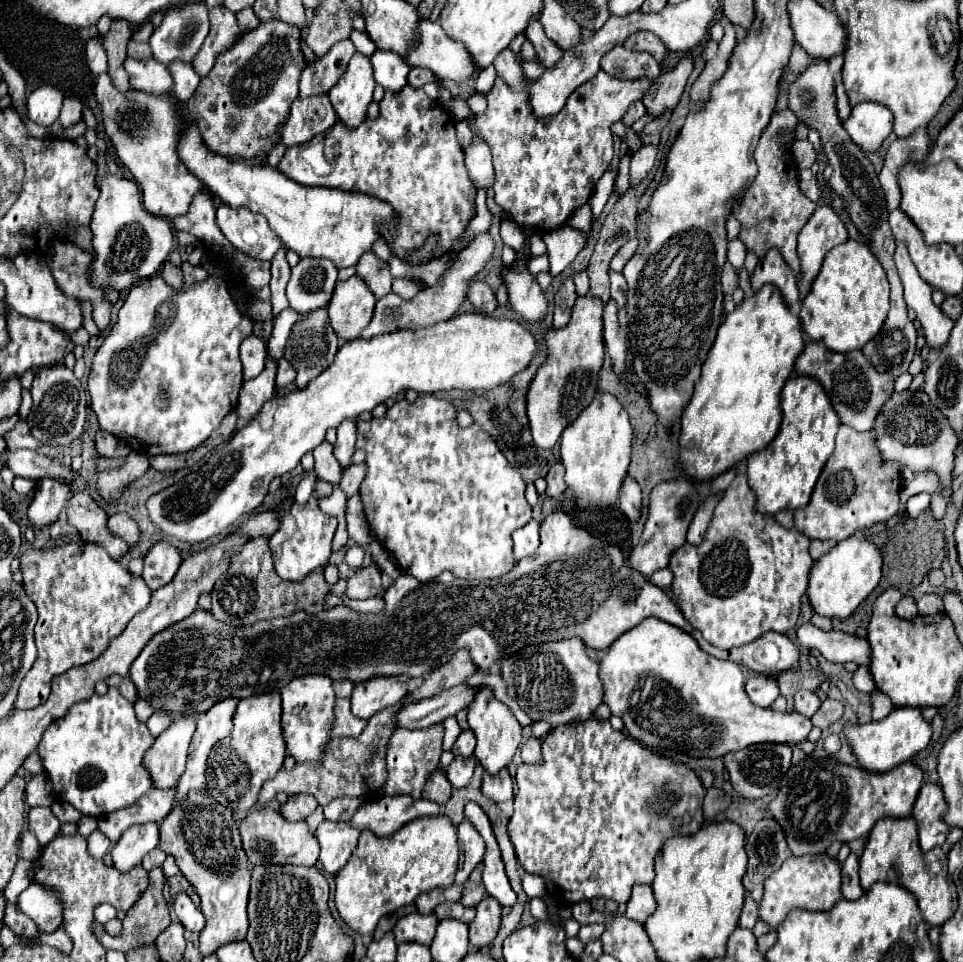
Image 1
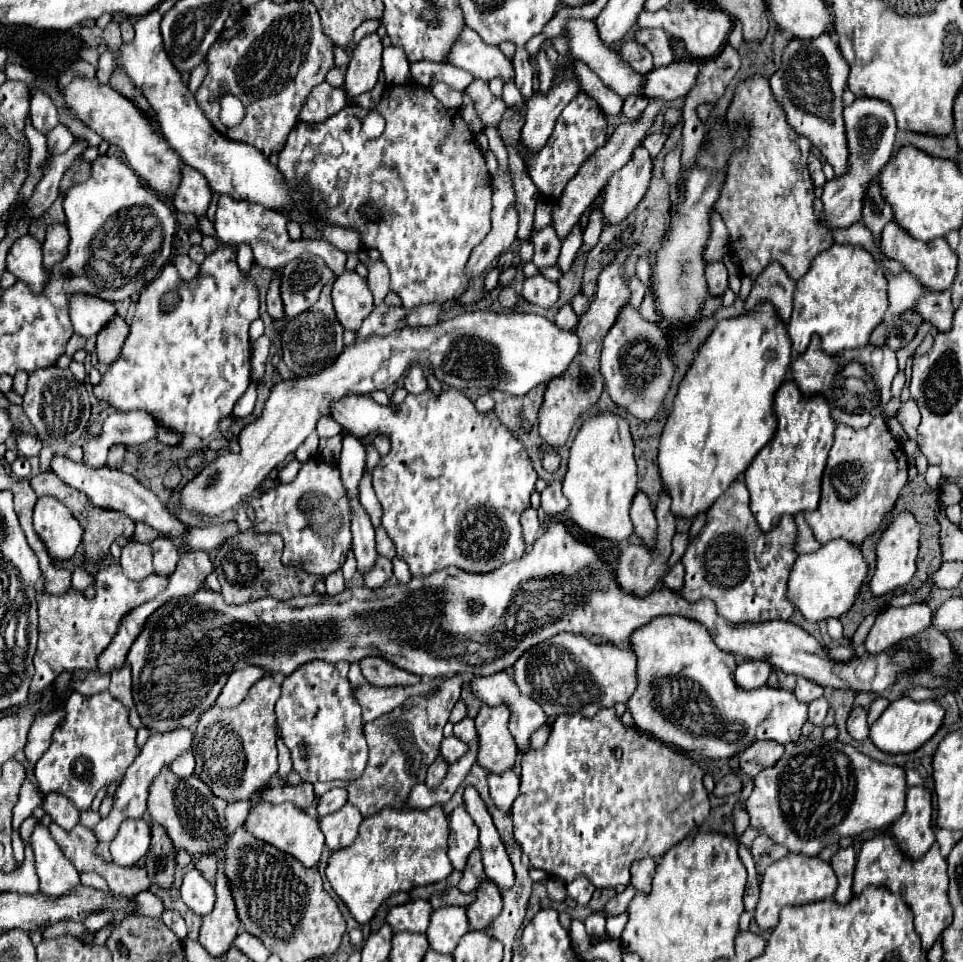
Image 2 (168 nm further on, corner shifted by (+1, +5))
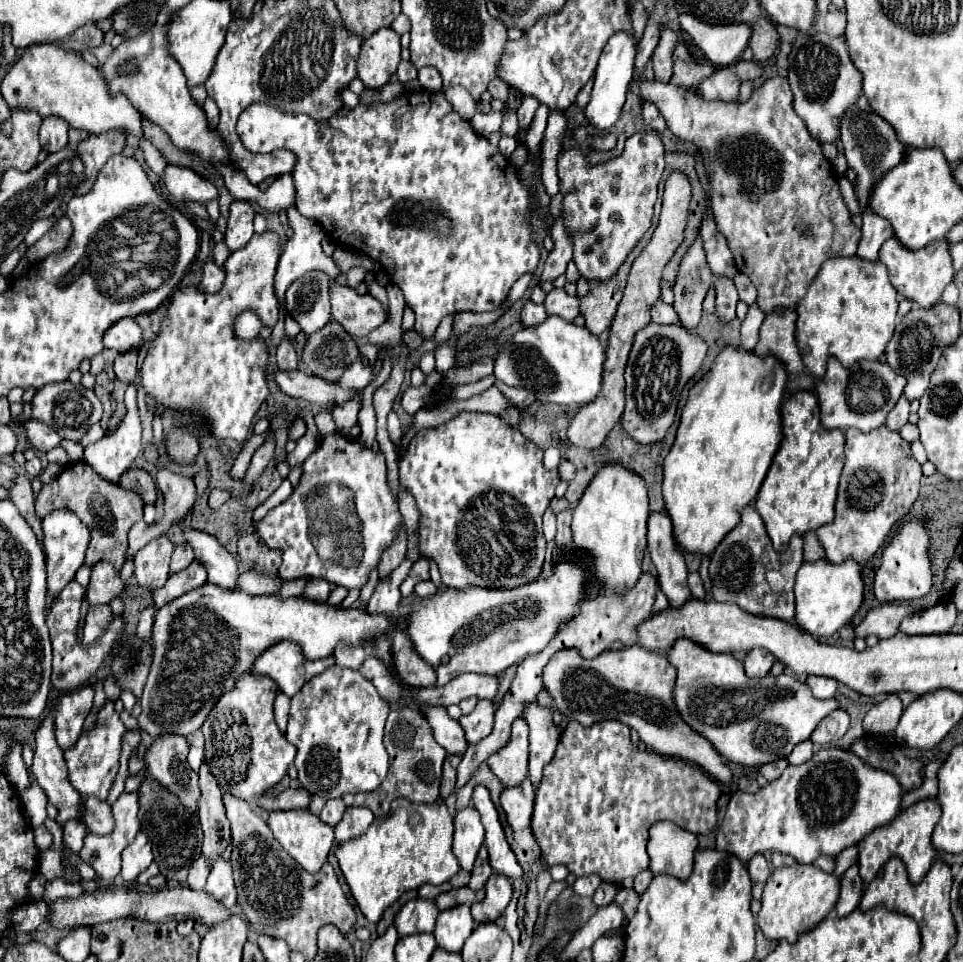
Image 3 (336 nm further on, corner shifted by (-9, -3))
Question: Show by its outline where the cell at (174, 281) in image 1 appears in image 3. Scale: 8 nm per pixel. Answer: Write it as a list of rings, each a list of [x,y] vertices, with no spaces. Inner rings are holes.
[[[206,261],[202,265],[202,277],[200,277],[200,287],[206,293],[216,293],[220,291],[224,283],[224,269],[220,269],[218,265],[214,265],[212,261]]]

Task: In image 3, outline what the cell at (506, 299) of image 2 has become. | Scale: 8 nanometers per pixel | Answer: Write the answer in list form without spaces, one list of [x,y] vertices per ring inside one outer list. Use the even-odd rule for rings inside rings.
[[[526,301],[524,307],[522,307],[520,317],[522,317],[522,323],[524,325],[534,327],[534,325],[540,325],[548,315],[546,315],[546,311],[544,311],[542,305],[536,305],[534,301]]]

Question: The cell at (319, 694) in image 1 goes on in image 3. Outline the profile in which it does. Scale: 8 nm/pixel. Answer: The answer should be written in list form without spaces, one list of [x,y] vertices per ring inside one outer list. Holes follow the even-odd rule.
[[[332,665],[314,679],[310,679],[290,701],[286,731],[286,739],[298,751],[294,765],[298,769],[298,779],[302,787],[308,789],[312,795],[320,795],[324,799],[342,797],[344,793],[374,791],[384,781],[388,771],[388,753],[382,743],[382,731],[388,711],[390,709],[380,699],[376,687],[372,687],[372,683],[368,683],[358,671]]]

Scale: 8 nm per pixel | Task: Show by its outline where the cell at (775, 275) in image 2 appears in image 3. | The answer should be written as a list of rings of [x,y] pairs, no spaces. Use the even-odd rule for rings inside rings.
[[[776,307],[772,313],[764,317],[760,327],[760,341],[756,345],[758,355],[772,353],[776,355],[788,369],[788,373],[802,371],[800,351],[796,347],[794,331],[796,331],[796,311],[786,307]]]

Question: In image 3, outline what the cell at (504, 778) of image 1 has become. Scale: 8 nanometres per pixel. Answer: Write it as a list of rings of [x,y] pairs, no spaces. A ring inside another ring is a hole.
[[[524,779],[520,785],[506,787],[502,791],[500,803],[502,803],[506,819],[514,831],[530,827],[534,795],[536,795],[536,787],[532,785],[530,779]]]

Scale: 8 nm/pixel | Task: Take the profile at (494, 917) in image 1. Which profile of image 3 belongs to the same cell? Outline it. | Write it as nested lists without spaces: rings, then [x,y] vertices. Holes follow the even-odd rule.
[[[494,873],[488,879],[484,891],[486,891],[484,901],[472,905],[472,917],[474,917],[474,921],[478,925],[494,923],[504,913],[506,905],[512,899],[512,885],[510,885],[510,881],[506,877],[502,877],[502,875],[498,875],[498,873]]]

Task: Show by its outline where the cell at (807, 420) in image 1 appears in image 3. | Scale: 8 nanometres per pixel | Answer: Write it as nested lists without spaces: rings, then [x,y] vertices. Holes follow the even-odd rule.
[[[798,391],[782,405],[782,431],[784,439],[754,503],[778,553],[784,553],[794,533],[802,535],[832,523],[836,489],[844,465],[844,433],[822,427],[818,399],[812,391]]]

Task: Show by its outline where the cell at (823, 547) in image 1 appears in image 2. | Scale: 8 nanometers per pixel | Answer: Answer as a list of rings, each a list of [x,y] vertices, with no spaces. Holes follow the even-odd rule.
[[[798,513],[798,515],[794,515],[794,519],[796,519],[796,527],[798,527],[796,553],[798,553],[798,555],[804,555],[804,553],[814,553],[820,545],[816,543],[816,539],[814,535],[812,535],[812,531],[810,531],[808,523],[804,521],[804,515],[802,515],[802,513]]]

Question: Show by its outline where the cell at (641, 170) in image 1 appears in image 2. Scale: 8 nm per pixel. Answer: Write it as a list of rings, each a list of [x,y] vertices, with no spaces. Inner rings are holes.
[[[636,147],[630,161],[606,181],[606,185],[602,189],[602,201],[594,207],[602,213],[604,225],[622,223],[638,207],[638,203],[642,201],[642,197],[650,185],[650,177],[652,177],[652,159],[644,147]]]

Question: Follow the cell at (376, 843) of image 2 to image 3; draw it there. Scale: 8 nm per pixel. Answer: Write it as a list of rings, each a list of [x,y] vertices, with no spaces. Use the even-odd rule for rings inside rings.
[[[396,799],[390,815],[376,819],[366,835],[336,847],[340,871],[360,911],[370,923],[378,923],[382,913],[402,893],[418,889],[424,883],[442,885],[460,871],[452,853],[452,833],[454,817],[444,803],[416,805],[406,799]]]

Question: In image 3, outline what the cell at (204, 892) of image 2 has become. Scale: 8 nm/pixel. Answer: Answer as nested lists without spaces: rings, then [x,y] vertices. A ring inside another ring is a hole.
[[[218,859],[212,865],[212,871],[208,875],[204,891],[212,899],[220,901],[226,909],[236,905],[236,885],[234,885],[234,879],[232,879],[232,867],[230,867],[228,861]]]

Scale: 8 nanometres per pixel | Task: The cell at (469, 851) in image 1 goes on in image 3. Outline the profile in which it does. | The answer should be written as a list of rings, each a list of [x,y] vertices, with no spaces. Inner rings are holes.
[[[474,807],[458,811],[454,817],[454,855],[462,869],[472,871],[474,859],[482,843],[484,843],[484,827],[480,823],[478,811]]]

